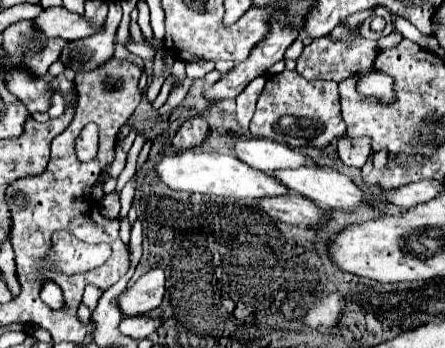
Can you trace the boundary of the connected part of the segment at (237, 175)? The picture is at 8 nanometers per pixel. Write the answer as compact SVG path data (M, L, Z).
M195 150L167 154L157 162L155 170L157 170L161 182L165 182L173 190L215 194L215 196L223 196L223 198L239 198L239 200L251 200L251 202L263 200L263 198L287 196L291 192L273 174L255 170L233 154L217 154L217 152L209 154L209 152L195 152Z

